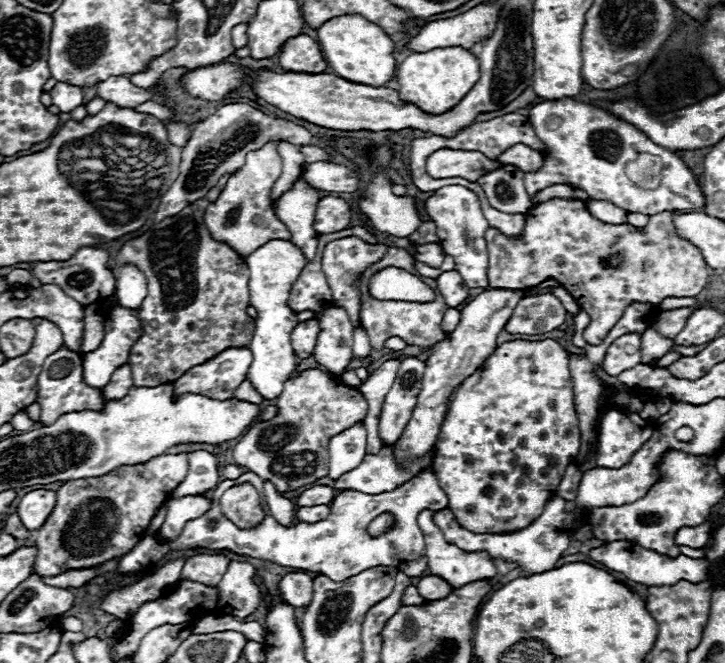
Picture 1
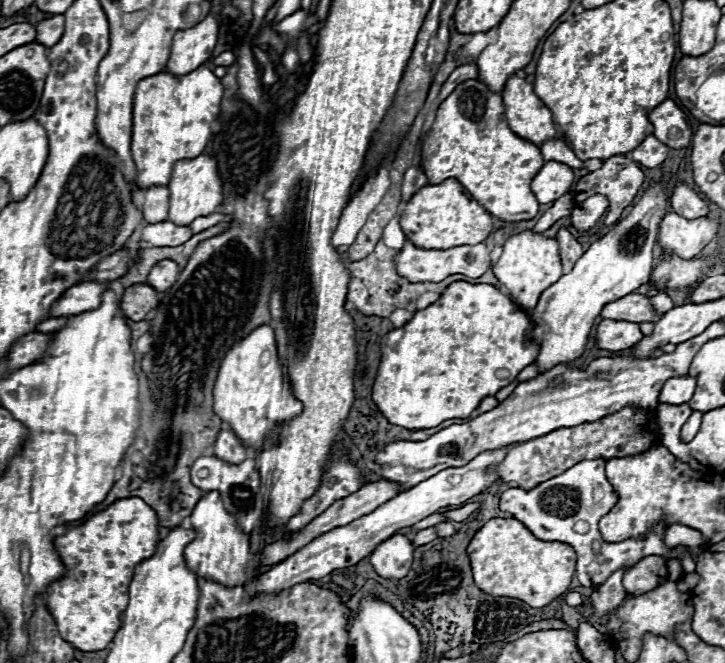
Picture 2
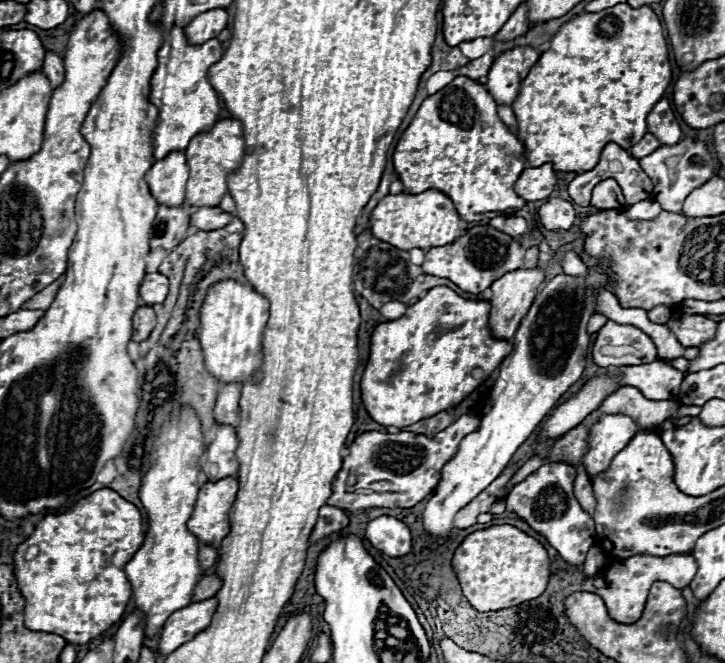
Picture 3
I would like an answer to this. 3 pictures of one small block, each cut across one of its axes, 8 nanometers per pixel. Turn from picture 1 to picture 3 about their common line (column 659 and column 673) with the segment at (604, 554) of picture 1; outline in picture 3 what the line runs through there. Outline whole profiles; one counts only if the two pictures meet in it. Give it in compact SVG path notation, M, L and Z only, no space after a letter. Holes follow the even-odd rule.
M638 554L632 558L620 558L614 560L606 570L600 570L596 576L584 576L580 584L580 592L592 592L598 594L606 608L608 614L624 624L632 624L640 618L644 610L644 602L648 596L648 590L654 582L668 582L676 588L686 588L694 574L698 570L696 560L692 554L670 554L670 556L650 556L650 554Z

